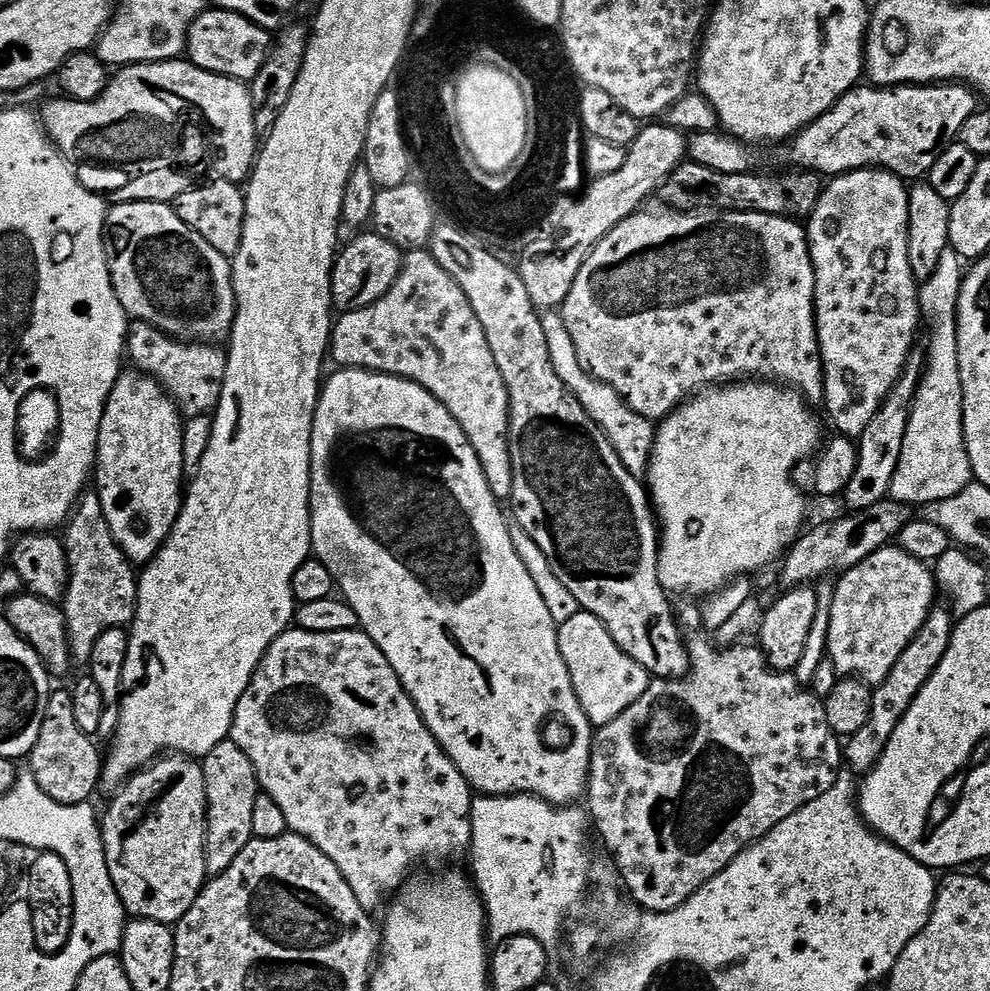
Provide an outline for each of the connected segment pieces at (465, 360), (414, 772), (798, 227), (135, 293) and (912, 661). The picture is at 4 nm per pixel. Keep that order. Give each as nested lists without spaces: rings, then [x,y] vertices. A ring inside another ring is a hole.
[[[409,251],[404,257],[404,268],[398,274],[394,286],[381,300],[374,302],[368,308],[359,308],[353,312],[343,313],[335,321],[330,341],[330,356],[331,359],[334,358],[340,363],[337,365],[344,368],[362,368],[365,372],[383,372],[386,376],[401,376],[403,380],[412,380],[415,384],[427,390],[431,396],[438,398],[438,402],[442,402],[442,406],[446,406],[446,410],[450,410],[454,422],[458,422],[458,426],[462,426],[470,446],[474,446],[474,454],[478,454],[478,462],[482,462],[486,482],[490,486],[492,493],[496,495],[497,501],[504,502],[511,497],[512,467],[510,466],[510,454],[508,453],[508,391],[506,390],[506,382],[494,362],[494,354],[490,354],[490,342],[486,342],[486,330],[482,330],[482,322],[478,322],[478,314],[474,314],[462,286],[458,286],[458,282],[454,278],[450,278],[450,274],[446,274],[446,270],[442,270],[439,262],[432,257],[431,251]]]
[[[293,627],[283,632],[260,659],[256,673],[250,678],[234,710],[230,739],[238,746],[242,746],[242,750],[246,750],[246,758],[254,762],[256,781],[260,783],[263,795],[274,798],[274,802],[278,802],[289,829],[295,835],[305,836],[315,848],[322,850],[322,854],[326,854],[326,858],[330,858],[330,862],[334,862],[334,866],[338,866],[344,881],[350,886],[350,890],[354,890],[358,902],[370,914],[375,913],[375,908],[391,892],[396,892],[403,886],[408,871],[420,859],[448,860],[452,855],[460,856],[463,852],[465,855],[471,849],[473,789],[469,788],[466,777],[460,773],[458,766],[454,766],[454,762],[445,754],[440,743],[434,738],[434,734],[424,725],[416,703],[406,694],[386,654],[378,650],[376,643],[363,630],[314,634]]]
[[[640,210],[635,215],[628,216],[620,224],[616,224],[601,240],[584,260],[584,265],[578,270],[574,282],[570,286],[570,294],[564,299],[562,305],[562,323],[564,329],[570,334],[574,342],[574,350],[578,354],[578,362],[595,380],[601,380],[606,386],[610,386],[621,398],[628,403],[630,410],[634,410],[639,416],[645,416],[647,420],[659,422],[665,416],[676,411],[685,400],[693,394],[709,387],[719,385],[721,382],[736,382],[741,378],[759,378],[764,382],[779,382],[781,385],[794,388],[809,404],[816,406],[824,399],[824,363],[820,347],[816,341],[816,283],[814,282],[814,266],[808,249],[808,233],[803,223],[787,216],[771,216],[770,214],[758,214],[757,212],[718,212],[715,210],[701,210],[699,212],[678,212],[675,210],[663,210],[664,212],[645,212]]]
[[[133,200],[131,204],[112,204],[106,212],[106,263],[110,270],[110,278],[114,286],[114,294],[118,294],[118,302],[124,307],[124,312],[133,321],[141,324],[149,324],[150,327],[158,329],[173,340],[187,342],[190,344],[215,344],[223,345],[232,335],[232,327],[236,325],[236,291],[232,289],[232,260],[227,256],[218,254],[202,234],[190,230],[182,218],[178,218],[175,207],[168,202],[157,202],[154,200]]]
[[[933,607],[922,630],[918,630],[918,634],[910,642],[910,646],[906,646],[906,650],[902,650],[902,658],[898,658],[898,662],[894,662],[894,670],[890,670],[890,674],[886,674],[886,678],[881,684],[875,685],[870,706],[870,722],[866,722],[866,726],[862,726],[862,730],[858,730],[858,734],[851,736],[843,749],[842,756],[847,767],[849,764],[854,771],[860,772],[859,774],[871,772],[876,763],[880,761],[894,730],[900,725],[900,719],[910,710],[914,698],[918,698],[922,686],[926,686],[926,682],[934,674],[934,670],[940,665],[950,646],[954,617],[947,607],[940,607]]]

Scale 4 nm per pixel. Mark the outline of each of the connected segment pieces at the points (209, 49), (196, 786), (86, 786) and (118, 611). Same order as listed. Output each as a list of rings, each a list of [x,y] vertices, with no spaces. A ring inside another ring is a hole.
[[[206,10],[188,28],[186,56],[196,67],[229,76],[231,80],[251,82],[262,70],[270,51],[269,33],[233,12]]]
[[[179,754],[157,759],[140,769],[115,793],[108,813],[102,816],[104,857],[114,890],[125,913],[138,920],[153,920],[175,926],[194,906],[209,875],[204,857],[204,827],[208,817],[203,767],[195,759]]]
[[[53,691],[46,702],[46,714],[42,718],[42,730],[38,730],[38,742],[30,753],[30,771],[38,786],[54,802],[59,804],[86,804],[93,798],[96,787],[102,784],[102,752],[96,749],[97,741],[82,734],[74,718],[74,702],[71,691]]]
[[[85,491],[80,497],[63,529],[62,539],[64,549],[68,551],[68,588],[64,592],[62,607],[73,661],[84,666],[92,657],[94,642],[98,642],[106,630],[131,625],[136,616],[138,576],[118,546],[95,491]]]

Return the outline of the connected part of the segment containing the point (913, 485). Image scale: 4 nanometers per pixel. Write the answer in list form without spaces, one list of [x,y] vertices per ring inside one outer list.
[[[952,250],[946,251],[940,255],[940,265],[936,267],[934,270],[934,274],[930,277],[930,279],[923,281],[922,287],[919,289],[920,294],[920,303],[922,305],[922,312],[923,315],[926,317],[927,323],[928,320],[932,323],[932,337],[928,340],[928,360],[926,356],[926,363],[923,365],[922,368],[922,375],[920,378],[920,387],[916,389],[916,401],[912,403],[912,413],[910,414],[910,422],[906,426],[906,438],[904,439],[904,445],[902,446],[902,458],[898,462],[898,470],[894,474],[894,482],[892,483],[892,491],[890,493],[891,499],[898,501],[899,504],[906,504],[909,506],[915,506],[915,504],[929,504],[929,506],[935,506],[940,503],[941,500],[949,500],[950,498],[954,498],[958,495],[959,492],[956,491],[956,476],[960,476],[960,472],[964,472],[964,480],[967,480],[970,484],[973,483],[974,477],[972,474],[972,464],[970,461],[966,464],[956,464],[956,452],[960,452],[960,443],[964,441],[964,399],[962,398],[962,382],[960,381],[960,367],[958,366],[958,334],[956,333],[956,303],[958,302],[958,298],[960,297],[960,282],[962,279],[962,268],[959,268],[957,263],[958,257],[955,252]]]

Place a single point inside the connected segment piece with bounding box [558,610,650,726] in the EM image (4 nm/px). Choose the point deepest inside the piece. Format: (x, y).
(607, 681)

